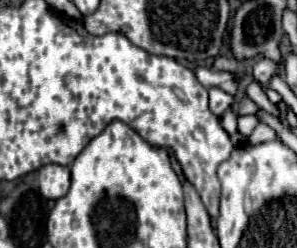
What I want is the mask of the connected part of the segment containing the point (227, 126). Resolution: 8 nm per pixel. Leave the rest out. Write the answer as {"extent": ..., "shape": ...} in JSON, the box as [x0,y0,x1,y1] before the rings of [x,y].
{"extent":[220,109,238,136],"shape":[[[231,109],[227,110],[220,119],[223,128],[232,136],[238,132],[237,130],[237,116],[232,112]]]}

